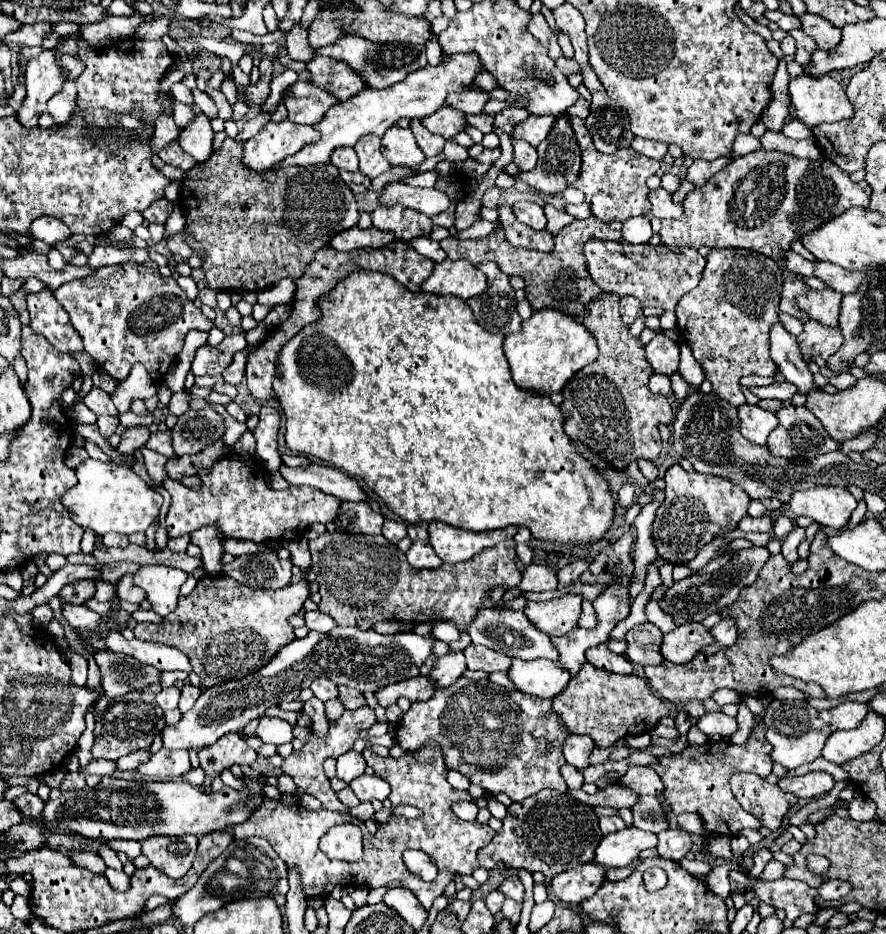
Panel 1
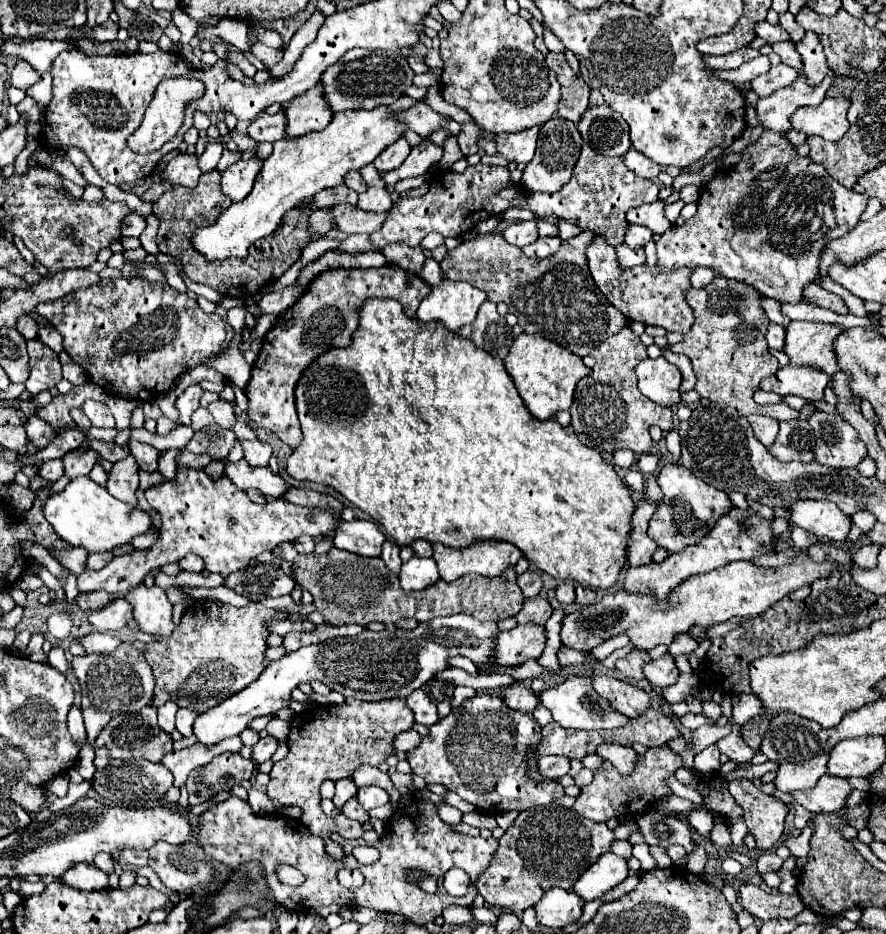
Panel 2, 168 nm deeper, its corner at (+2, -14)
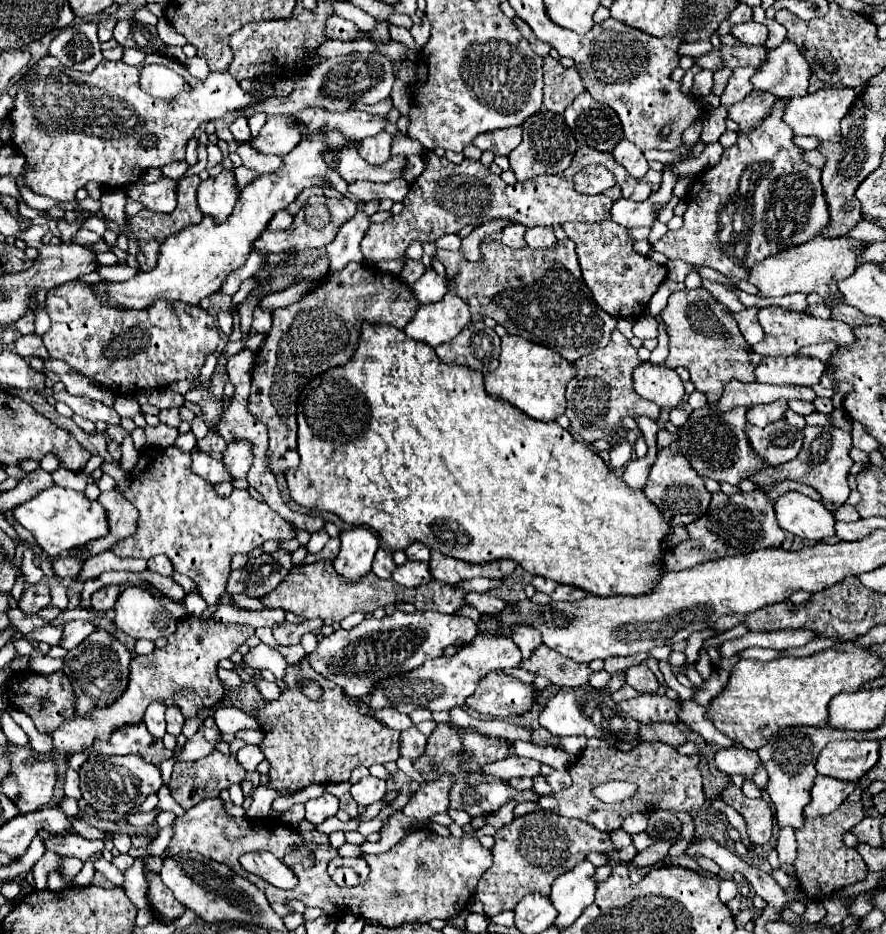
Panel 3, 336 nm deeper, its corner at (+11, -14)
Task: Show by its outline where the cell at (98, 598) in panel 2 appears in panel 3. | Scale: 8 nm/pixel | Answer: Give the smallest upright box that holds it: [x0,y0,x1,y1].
[91,585,121,613]

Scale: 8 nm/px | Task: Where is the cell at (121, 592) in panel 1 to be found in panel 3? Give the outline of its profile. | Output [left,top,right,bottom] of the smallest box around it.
[61,621,95,649]

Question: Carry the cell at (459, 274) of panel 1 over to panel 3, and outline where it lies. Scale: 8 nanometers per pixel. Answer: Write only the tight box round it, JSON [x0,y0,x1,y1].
[403,293,471,347]

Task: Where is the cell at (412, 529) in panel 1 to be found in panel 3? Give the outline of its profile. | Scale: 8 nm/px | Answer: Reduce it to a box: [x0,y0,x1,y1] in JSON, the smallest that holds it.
[405,543,429,561]

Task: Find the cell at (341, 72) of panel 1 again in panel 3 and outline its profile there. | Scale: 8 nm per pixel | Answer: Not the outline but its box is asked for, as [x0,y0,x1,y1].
[251,115,303,155]

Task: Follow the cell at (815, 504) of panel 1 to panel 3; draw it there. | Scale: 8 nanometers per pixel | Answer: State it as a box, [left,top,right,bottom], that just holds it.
[775,491,835,541]

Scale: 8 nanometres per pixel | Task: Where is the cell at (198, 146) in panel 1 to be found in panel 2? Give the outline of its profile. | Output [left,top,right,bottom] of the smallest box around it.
[164,153,200,189]

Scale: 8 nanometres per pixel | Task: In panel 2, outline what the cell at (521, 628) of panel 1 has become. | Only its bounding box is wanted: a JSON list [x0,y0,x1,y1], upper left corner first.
[194,613,498,745]

